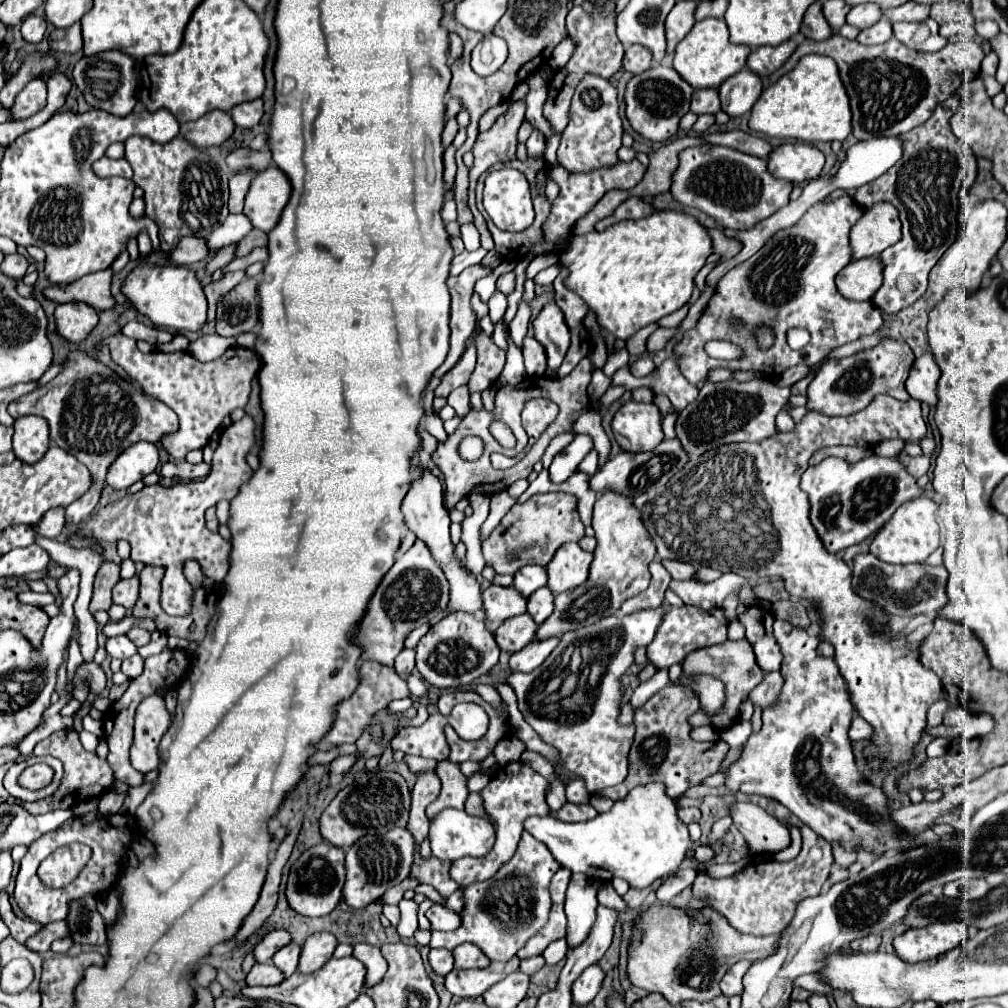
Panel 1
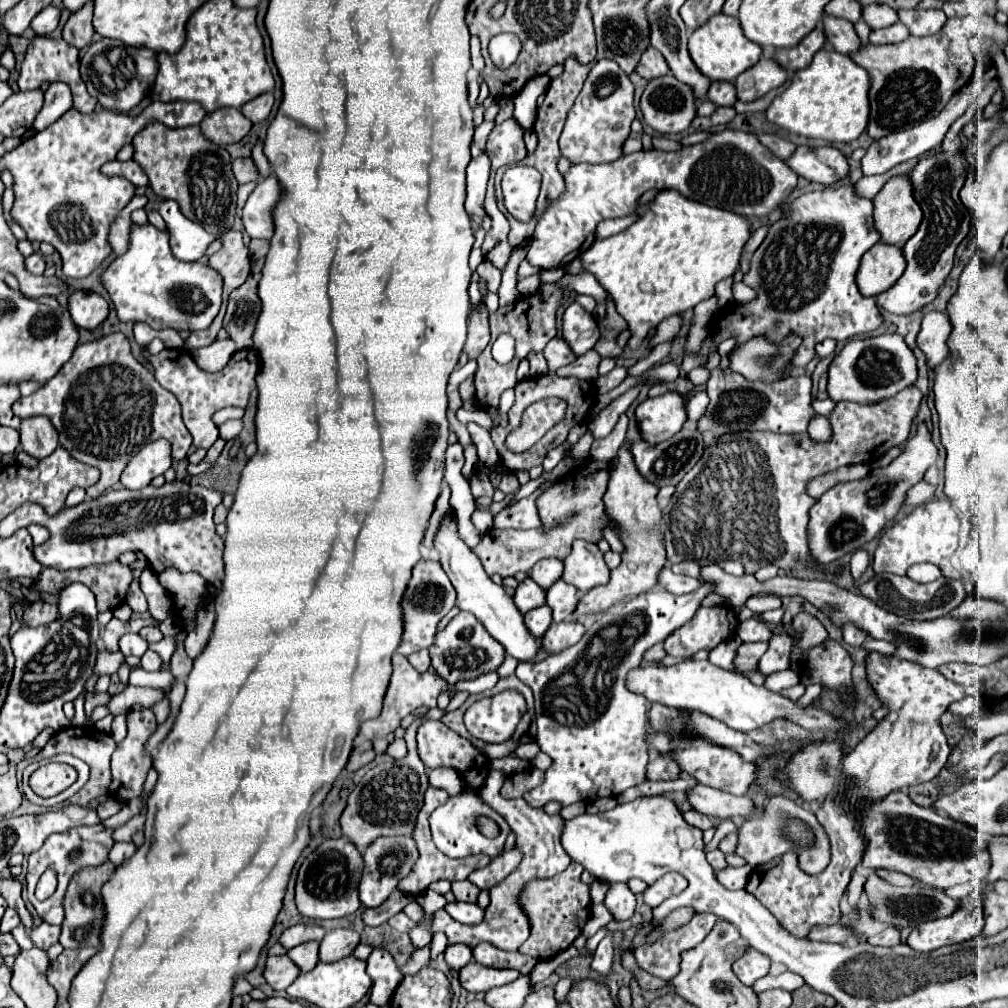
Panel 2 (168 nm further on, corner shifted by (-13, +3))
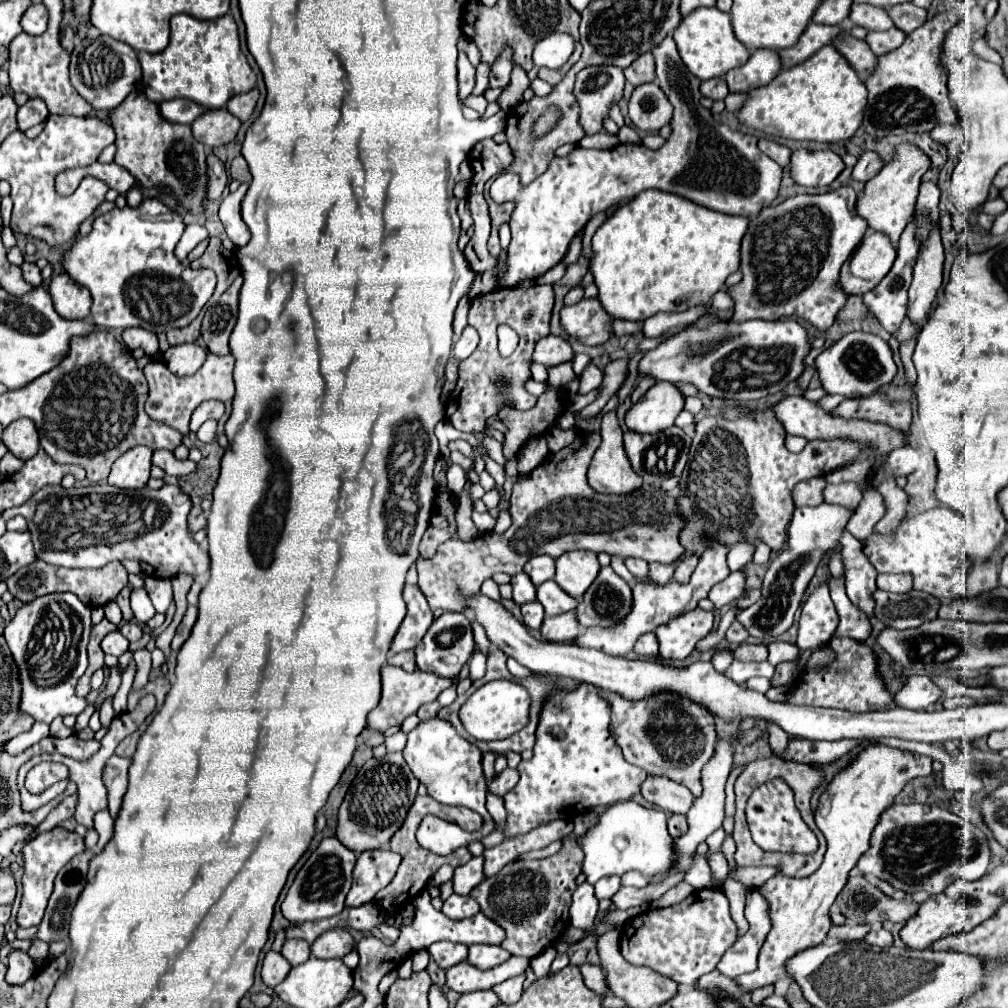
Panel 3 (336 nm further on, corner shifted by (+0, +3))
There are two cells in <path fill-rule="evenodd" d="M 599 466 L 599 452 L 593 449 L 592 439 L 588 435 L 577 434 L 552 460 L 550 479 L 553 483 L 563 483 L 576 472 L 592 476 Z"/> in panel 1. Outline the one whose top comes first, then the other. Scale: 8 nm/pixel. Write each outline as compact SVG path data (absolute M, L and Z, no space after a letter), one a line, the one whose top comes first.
M576 435L565 449L562 449L549 466L550 479L553 483L563 483L577 472L580 462L593 448L593 441L588 435Z
M592 448L588 455L586 455L586 458L580 462L577 472L582 472L586 475L592 476L593 472L597 471L599 466L599 452Z

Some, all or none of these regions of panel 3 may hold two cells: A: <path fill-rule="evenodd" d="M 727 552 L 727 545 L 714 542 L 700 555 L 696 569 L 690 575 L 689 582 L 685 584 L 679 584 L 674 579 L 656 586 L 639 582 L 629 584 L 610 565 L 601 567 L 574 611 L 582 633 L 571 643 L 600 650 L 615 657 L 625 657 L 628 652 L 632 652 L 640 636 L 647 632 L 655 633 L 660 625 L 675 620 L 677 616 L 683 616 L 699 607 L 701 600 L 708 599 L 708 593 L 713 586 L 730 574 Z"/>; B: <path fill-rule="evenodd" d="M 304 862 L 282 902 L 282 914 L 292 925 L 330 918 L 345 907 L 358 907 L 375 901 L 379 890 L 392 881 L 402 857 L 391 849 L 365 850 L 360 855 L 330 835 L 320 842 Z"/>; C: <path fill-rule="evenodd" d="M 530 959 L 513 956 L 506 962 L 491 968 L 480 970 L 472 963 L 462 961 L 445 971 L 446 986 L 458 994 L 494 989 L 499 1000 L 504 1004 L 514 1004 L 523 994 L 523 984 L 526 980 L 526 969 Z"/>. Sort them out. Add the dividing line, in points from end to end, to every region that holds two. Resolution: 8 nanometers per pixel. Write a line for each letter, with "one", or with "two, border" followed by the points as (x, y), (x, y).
A: two, border (632, 584), (630, 587), (630, 610), (621, 619), (610, 626), (590, 626), (582, 630)
B: two, border (357, 855), (352, 869), (351, 884), (344, 900), (345, 906)
C: two, border (524, 973), (508, 977), (492, 988)

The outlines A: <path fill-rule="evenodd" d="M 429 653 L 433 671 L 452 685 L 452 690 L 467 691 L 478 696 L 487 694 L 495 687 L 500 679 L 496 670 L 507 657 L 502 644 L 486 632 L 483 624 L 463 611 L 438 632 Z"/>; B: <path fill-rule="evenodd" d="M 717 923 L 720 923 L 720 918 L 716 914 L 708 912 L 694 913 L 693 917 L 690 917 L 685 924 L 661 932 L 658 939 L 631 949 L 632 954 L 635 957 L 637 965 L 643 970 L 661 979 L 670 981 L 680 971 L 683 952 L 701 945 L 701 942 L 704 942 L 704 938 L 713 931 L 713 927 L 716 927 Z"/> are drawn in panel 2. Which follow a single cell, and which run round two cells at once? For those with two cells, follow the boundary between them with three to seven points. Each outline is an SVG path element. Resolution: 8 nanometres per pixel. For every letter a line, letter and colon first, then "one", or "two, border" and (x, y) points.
A: two, border (495, 671), (485, 672), (475, 678), (462, 680), (452, 685)
B: one

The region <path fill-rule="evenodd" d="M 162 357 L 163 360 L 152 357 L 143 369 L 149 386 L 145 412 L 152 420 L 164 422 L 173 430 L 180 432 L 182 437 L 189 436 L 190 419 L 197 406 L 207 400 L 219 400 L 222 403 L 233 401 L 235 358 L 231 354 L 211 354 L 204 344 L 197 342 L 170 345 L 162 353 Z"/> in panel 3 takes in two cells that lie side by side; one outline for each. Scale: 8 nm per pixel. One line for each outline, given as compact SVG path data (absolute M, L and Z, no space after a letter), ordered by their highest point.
M197 342L170 345L162 353L162 357L170 372L176 374L176 376L185 377L196 374L207 360L208 354L209 352L204 344Z
M209 353L207 360L192 376L176 376L170 372L168 365L163 360L151 358L144 366L147 384L149 386L148 399L145 403L145 412L152 420L164 422L173 430L177 430L183 436L189 436L190 419L197 406L207 400L219 400L220 402L233 401L235 395L235 382L233 377L235 358L231 354L217 355Z

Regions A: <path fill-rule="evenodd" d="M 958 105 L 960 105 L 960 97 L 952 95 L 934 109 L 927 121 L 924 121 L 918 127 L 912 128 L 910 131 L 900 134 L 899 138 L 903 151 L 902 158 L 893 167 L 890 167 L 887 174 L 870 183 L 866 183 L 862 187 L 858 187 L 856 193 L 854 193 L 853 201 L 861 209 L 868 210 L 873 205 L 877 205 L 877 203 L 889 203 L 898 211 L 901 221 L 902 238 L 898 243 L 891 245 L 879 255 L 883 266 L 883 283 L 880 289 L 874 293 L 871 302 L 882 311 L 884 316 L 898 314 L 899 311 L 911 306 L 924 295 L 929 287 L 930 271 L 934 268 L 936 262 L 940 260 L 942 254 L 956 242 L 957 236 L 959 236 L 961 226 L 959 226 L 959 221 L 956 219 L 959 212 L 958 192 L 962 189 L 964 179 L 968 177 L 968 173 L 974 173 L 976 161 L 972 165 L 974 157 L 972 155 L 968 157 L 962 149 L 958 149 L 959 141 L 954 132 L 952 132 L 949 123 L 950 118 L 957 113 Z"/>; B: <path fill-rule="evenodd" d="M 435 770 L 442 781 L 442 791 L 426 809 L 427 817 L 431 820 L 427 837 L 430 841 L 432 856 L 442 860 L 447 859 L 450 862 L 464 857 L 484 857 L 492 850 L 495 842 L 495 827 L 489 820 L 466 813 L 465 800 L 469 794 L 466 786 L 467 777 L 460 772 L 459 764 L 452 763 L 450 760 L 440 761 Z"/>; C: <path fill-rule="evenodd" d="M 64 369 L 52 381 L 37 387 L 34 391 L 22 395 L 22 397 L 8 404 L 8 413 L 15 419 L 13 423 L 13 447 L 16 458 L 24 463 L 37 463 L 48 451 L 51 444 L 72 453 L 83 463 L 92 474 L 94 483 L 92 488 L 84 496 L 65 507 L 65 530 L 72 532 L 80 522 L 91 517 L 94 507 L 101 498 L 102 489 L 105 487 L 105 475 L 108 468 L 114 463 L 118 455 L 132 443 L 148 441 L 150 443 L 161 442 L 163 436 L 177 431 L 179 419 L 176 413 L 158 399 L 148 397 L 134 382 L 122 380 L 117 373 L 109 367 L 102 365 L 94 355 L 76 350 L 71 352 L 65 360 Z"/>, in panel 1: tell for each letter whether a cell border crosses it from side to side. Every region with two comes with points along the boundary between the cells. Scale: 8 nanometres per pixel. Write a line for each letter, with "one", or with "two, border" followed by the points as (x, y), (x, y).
A: one
B: two, border (464, 810), (450, 807), (444, 808), (431, 820)
C: two, border (15, 419), (25, 414), (38, 414), (46, 421), (48, 436), (52, 442)

